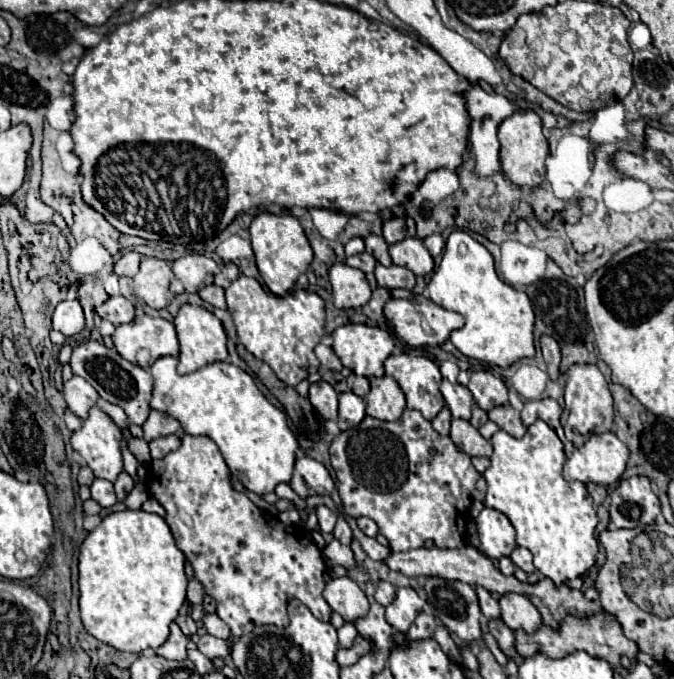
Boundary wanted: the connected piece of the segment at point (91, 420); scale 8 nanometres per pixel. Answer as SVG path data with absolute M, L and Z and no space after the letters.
M97 406L89 410L83 426L73 432L71 446L81 454L85 464L93 470L95 478L115 482L123 472L121 456L121 430Z

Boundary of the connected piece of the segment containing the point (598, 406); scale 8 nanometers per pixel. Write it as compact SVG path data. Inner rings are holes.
M573 364L569 368L567 386L565 386L565 406L569 408L567 424L585 436L593 432L609 432L613 426L615 417L613 398L607 388L607 380L597 366Z

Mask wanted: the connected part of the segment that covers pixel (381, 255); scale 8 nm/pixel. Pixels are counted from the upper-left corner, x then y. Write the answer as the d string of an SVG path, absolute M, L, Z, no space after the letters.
M369 234L369 236L363 238L363 242L365 242L365 252L367 252L367 254L373 254L379 264L383 264L383 266L391 266L391 264L393 264L393 262L391 262L391 256L389 256L389 252L387 252L389 246L387 246L387 242L385 242L381 236Z

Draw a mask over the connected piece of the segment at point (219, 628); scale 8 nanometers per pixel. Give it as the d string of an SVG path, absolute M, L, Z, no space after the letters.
M205 614L203 624L207 628L207 634L223 638L223 640L229 640L229 636L231 636L229 626L225 626L225 622L221 622L221 618L217 618L217 614Z

